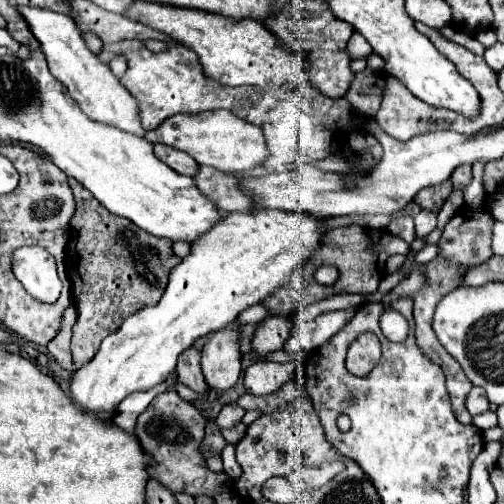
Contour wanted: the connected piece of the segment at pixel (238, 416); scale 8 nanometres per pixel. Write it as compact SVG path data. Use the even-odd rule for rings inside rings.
M226 404L216 418L216 426L218 428L232 428L242 420L244 414L246 414L246 410L240 408L238 404Z

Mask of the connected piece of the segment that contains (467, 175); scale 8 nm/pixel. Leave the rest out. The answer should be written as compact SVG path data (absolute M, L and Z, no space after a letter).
M466 166L456 168L456 170L454 170L454 176L452 176L450 180L452 180L454 188L458 188L458 190L464 192L466 186L472 182L472 168L466 168Z

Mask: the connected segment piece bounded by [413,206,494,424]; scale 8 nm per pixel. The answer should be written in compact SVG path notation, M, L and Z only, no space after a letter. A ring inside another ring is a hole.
M464 208L462 214L466 216L466 220L462 224L448 224L444 230L442 230L442 236L438 240L438 256L424 264L424 274L426 274L426 282L428 286L418 290L413 297L414 307L413 316L415 319L415 337L418 340L418 346L422 348L422 352L426 356L430 356L446 374L446 390L448 390L448 396L450 396L450 402L452 402L452 412L454 416L458 418L458 422L462 424L472 424L472 416L466 412L464 408L464 398L466 398L466 392L470 392L472 384L470 380L466 380L466 374L462 372L462 368L456 364L456 360L442 348L442 344L438 342L434 330L432 330L432 316L434 316L434 308L436 304L448 294L452 292L454 288L460 286L460 280L462 276L478 266L478 264L484 264L486 260L490 260L490 256L494 254L492 248L490 248L490 238L492 238L492 224L494 224L494 218L488 210L482 208Z

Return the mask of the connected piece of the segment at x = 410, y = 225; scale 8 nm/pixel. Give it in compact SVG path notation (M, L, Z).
M396 214L390 218L390 224L386 226L386 230L394 236L400 236L402 240L406 240L408 244L412 244L412 240L416 238L414 234L414 222L410 216L404 216L404 214Z

